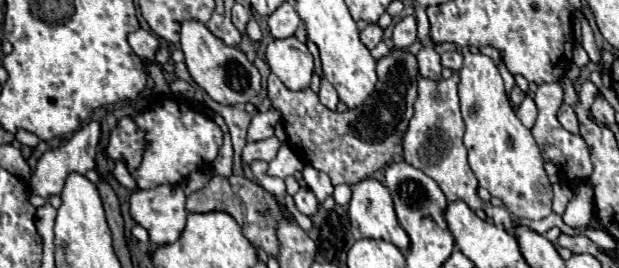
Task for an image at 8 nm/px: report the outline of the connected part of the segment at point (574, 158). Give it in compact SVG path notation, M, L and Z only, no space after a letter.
M542 83L538 87L538 91L534 93L534 101L536 101L536 107L538 107L538 119L532 127L532 135L534 135L536 143L540 145L544 161L554 163L558 167L564 183L570 185L570 187L576 187L576 185L582 185L590 177L592 161L590 161L588 145L582 139L582 135L580 133L568 133L560 125L560 121L556 119L556 109L560 109L560 105L562 105L562 95L564 95L564 91L558 83Z

